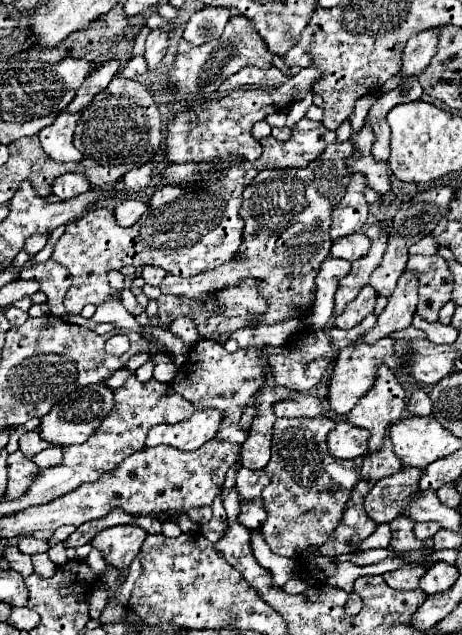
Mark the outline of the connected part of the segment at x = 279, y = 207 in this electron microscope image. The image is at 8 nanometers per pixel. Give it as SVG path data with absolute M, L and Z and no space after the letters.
M337 141L307 167L261 171L253 183L243 189L239 217L245 221L245 229L239 255L221 267L203 271L203 275L177 277L169 273L159 285L161 293L195 299L205 313L217 313L219 303L215 295L225 287L239 285L243 279L253 277L259 295L267 299L267 311L261 313L255 323L275 325L287 319L305 319L315 299L315 275L329 257L331 207L339 203L347 187L349 171L345 159L351 157L353 151L351 141Z

